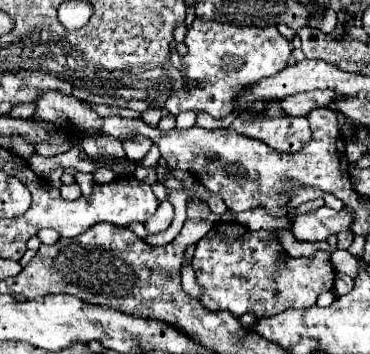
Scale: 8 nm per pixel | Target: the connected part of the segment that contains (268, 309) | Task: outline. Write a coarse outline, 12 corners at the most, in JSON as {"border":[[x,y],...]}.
{"border":[[215,223],[192,265],[210,311],[274,317],[334,287],[330,251]]}

